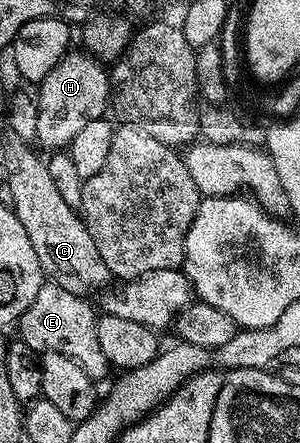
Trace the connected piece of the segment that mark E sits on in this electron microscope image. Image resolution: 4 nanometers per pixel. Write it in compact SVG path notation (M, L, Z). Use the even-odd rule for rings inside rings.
M43 281L40 292L36 292L36 300L32 300L32 304L28 304L28 308L16 323L17 337L24 344L28 344L28 348L32 348L35 354L41 356L47 350L60 352L64 356L68 356L68 360L76 360L76 364L80 364L80 368L84 368L84 372L88 372L90 378L101 380L106 373L111 373L112 367L108 360L104 360L104 352L100 349L100 340L96 337L96 324L99 315L96 310L94 314L93 308L86 302L89 301L83 295L68 292L68 288L60 288L58 282Z

